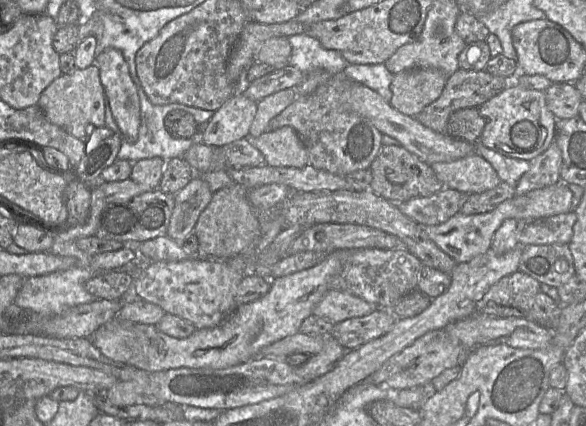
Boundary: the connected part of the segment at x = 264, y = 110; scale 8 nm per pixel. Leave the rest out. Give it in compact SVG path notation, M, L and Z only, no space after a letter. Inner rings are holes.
M288 88L271 94L257 102L257 112L250 126L247 138L258 138L267 129L269 122L285 110L297 98L294 88Z

